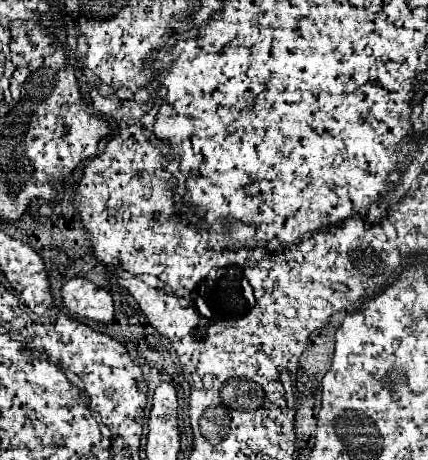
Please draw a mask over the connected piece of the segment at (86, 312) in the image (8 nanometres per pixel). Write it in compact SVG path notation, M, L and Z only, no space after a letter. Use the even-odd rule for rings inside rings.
M71 279L63 285L63 305L79 319L111 321L113 319L113 299L103 287L97 287L87 279Z

